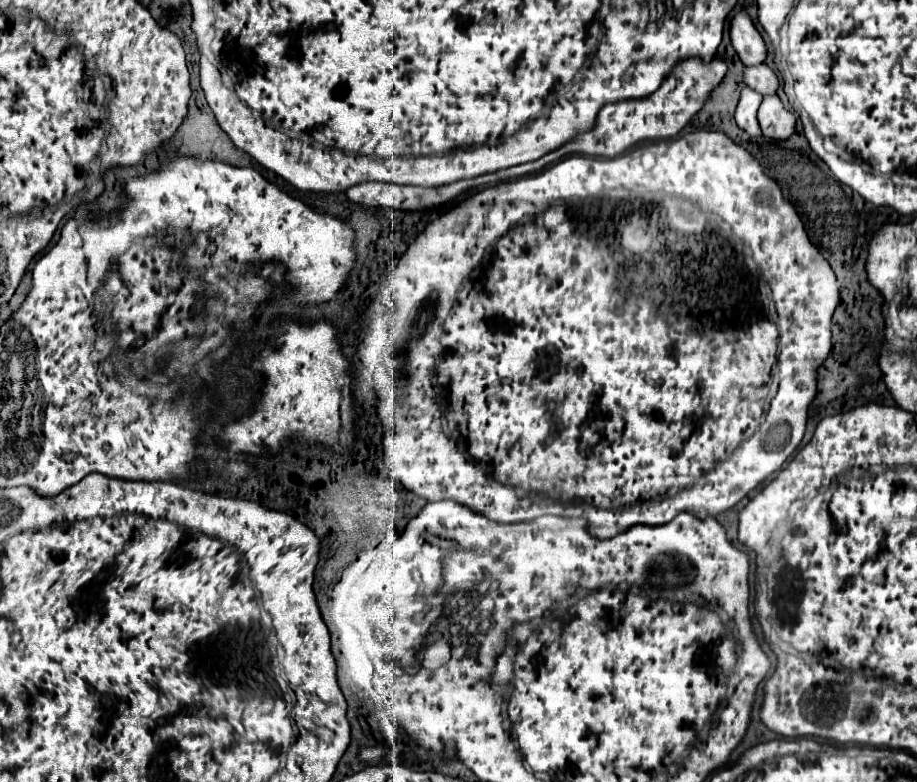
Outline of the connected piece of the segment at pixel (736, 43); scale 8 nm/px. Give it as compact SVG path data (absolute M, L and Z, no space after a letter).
M738 11L730 23L730 39L744 65L758 65L766 59L766 45L746 11Z

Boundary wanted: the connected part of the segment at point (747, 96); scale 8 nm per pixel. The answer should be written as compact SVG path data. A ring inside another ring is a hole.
M744 87L742 93L740 93L738 107L736 107L736 123L738 123L738 127L744 129L752 137L762 135L762 131L758 127L758 121L756 121L756 111L760 107L760 101L762 101L760 93L752 91L750 87Z

